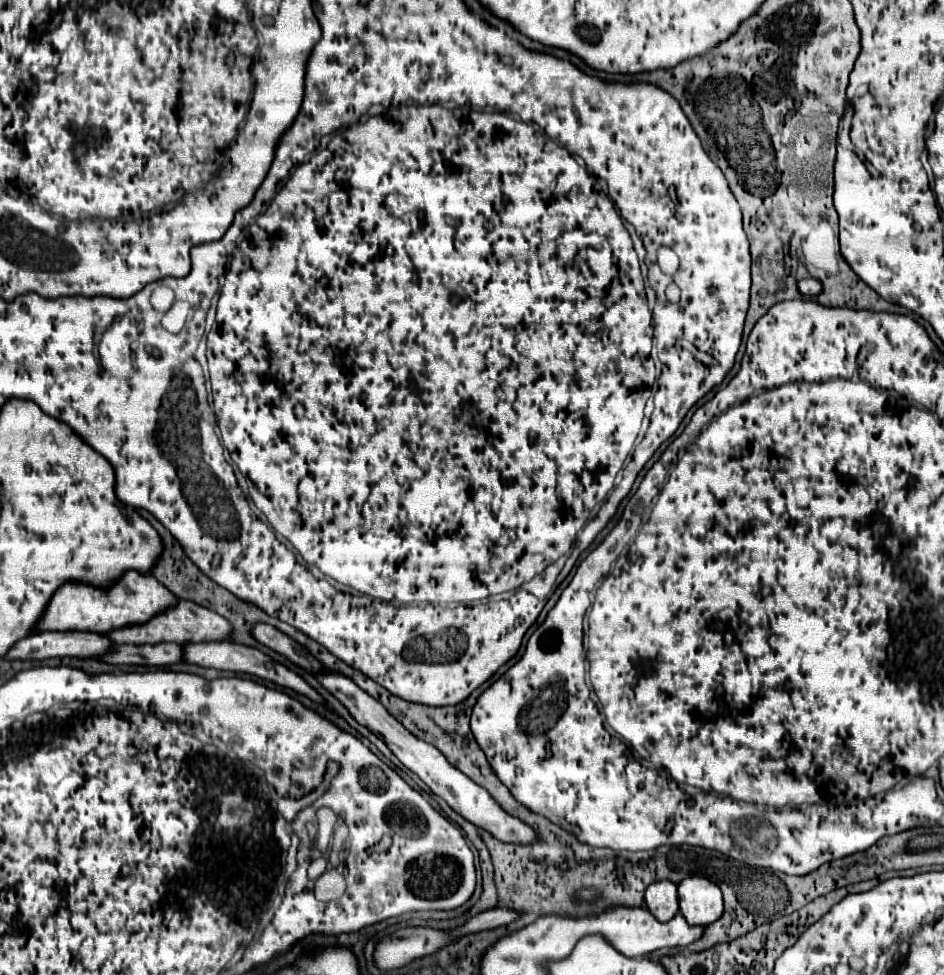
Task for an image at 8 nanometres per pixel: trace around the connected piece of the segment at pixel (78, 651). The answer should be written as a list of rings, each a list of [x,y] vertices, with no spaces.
[[[40,631],[16,641],[4,659],[50,659],[50,657],[98,657],[112,647],[110,639],[84,631]]]

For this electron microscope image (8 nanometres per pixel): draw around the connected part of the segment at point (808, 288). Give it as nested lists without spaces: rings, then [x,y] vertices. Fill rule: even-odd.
[[[802,279],[802,281],[798,281],[798,291],[806,297],[814,297],[822,291],[822,285],[816,279]]]

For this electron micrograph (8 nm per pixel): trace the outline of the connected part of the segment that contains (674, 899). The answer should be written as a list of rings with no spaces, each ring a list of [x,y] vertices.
[[[658,881],[652,883],[646,889],[646,897],[644,897],[646,907],[650,909],[650,913],[660,919],[660,921],[668,921],[678,913],[678,893],[676,893],[676,885],[672,881]]]

